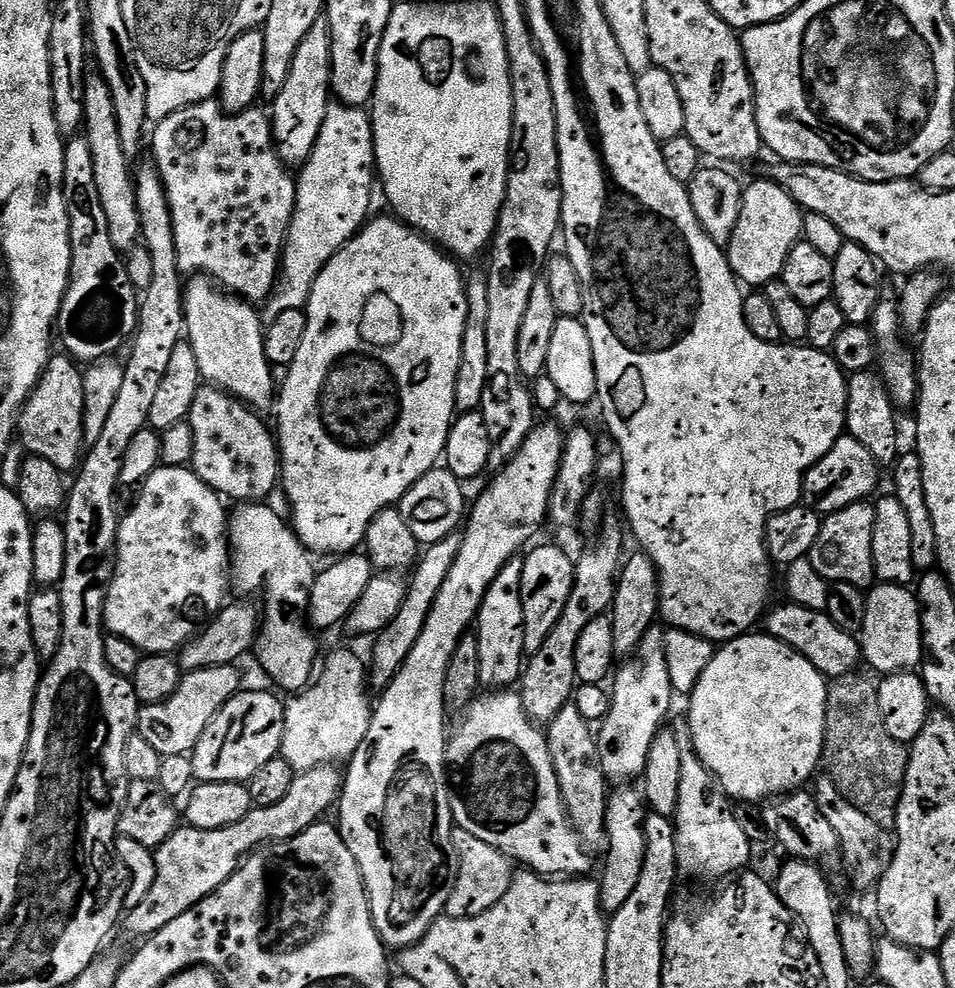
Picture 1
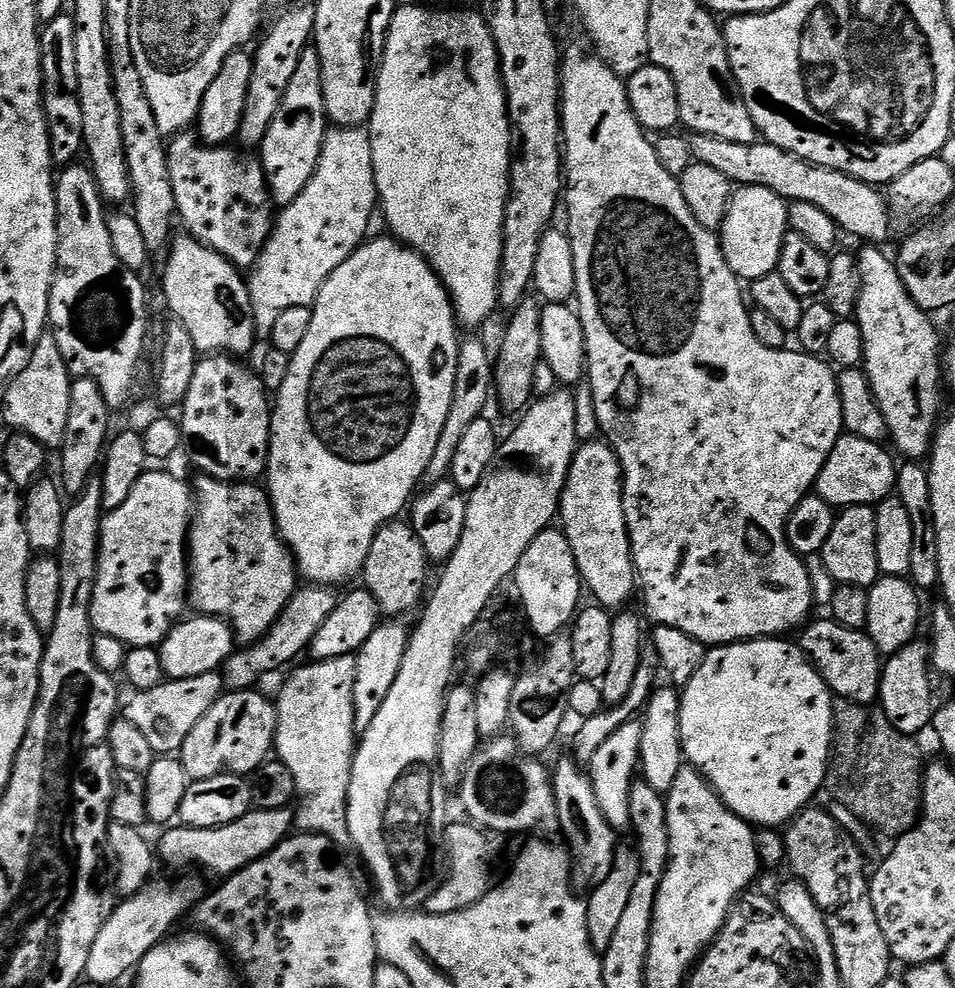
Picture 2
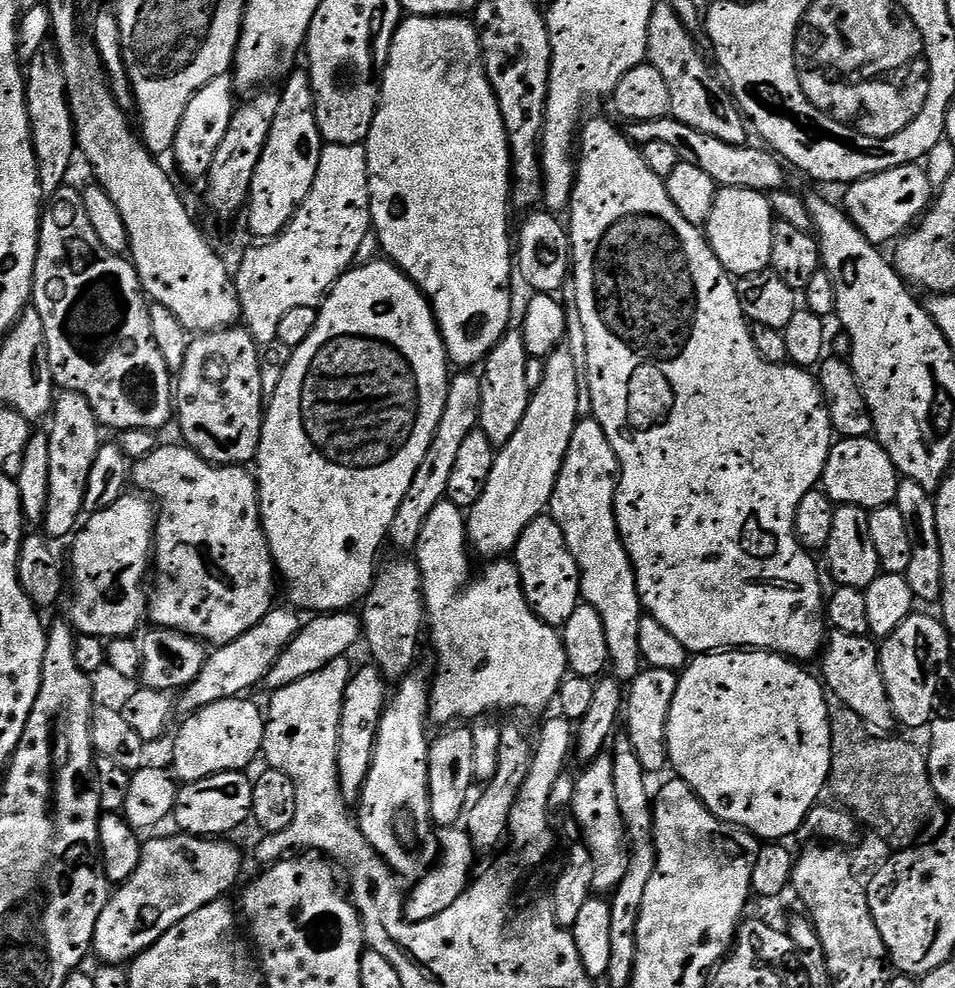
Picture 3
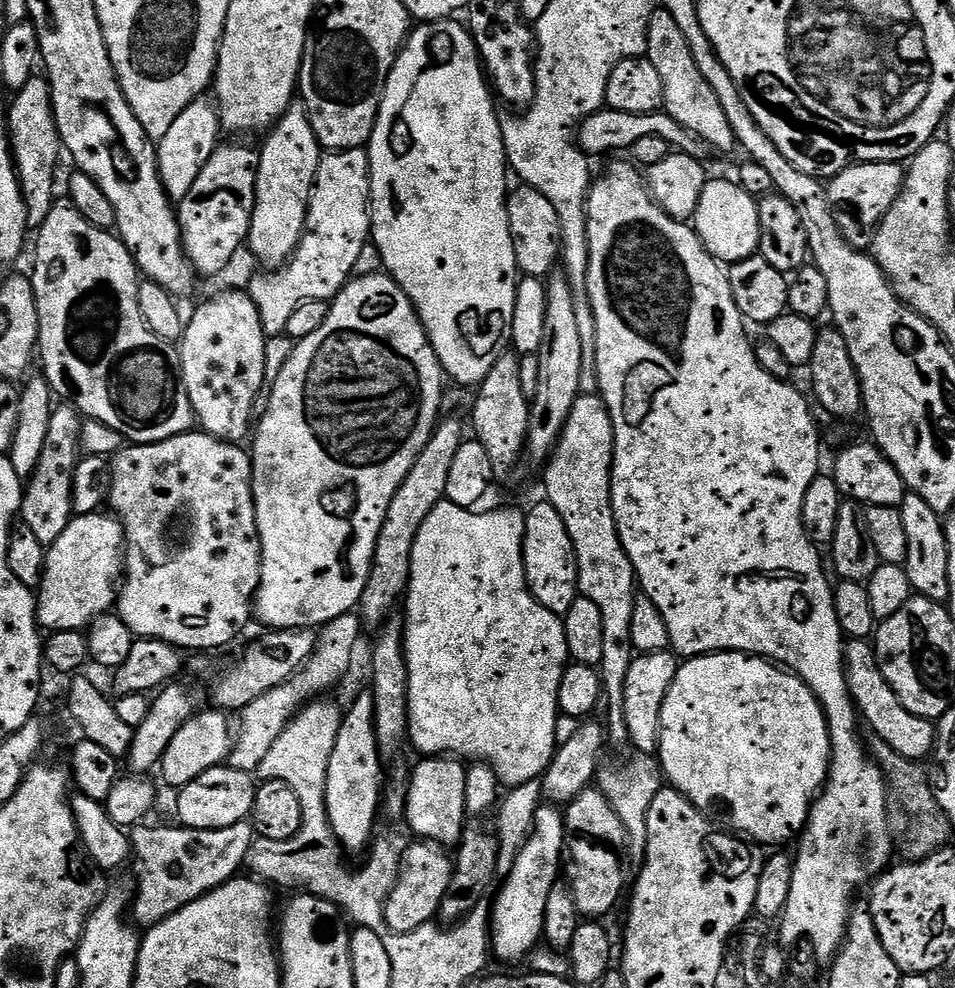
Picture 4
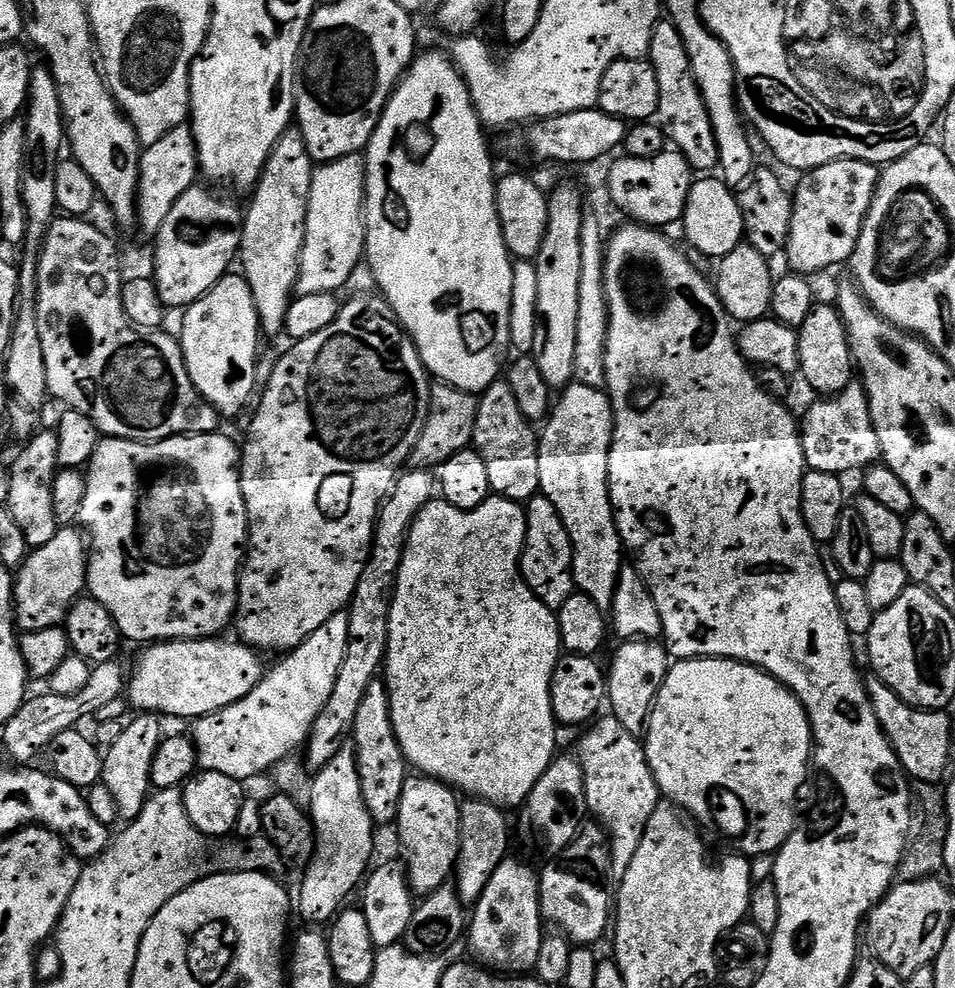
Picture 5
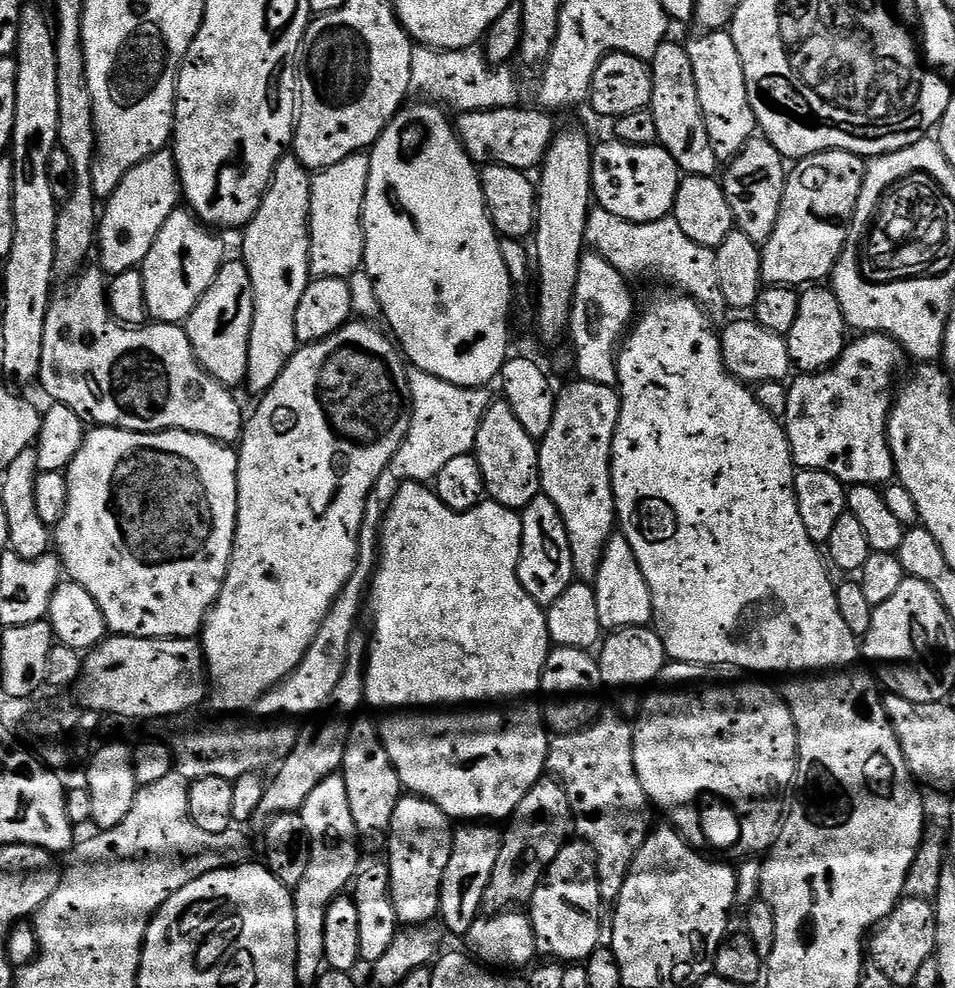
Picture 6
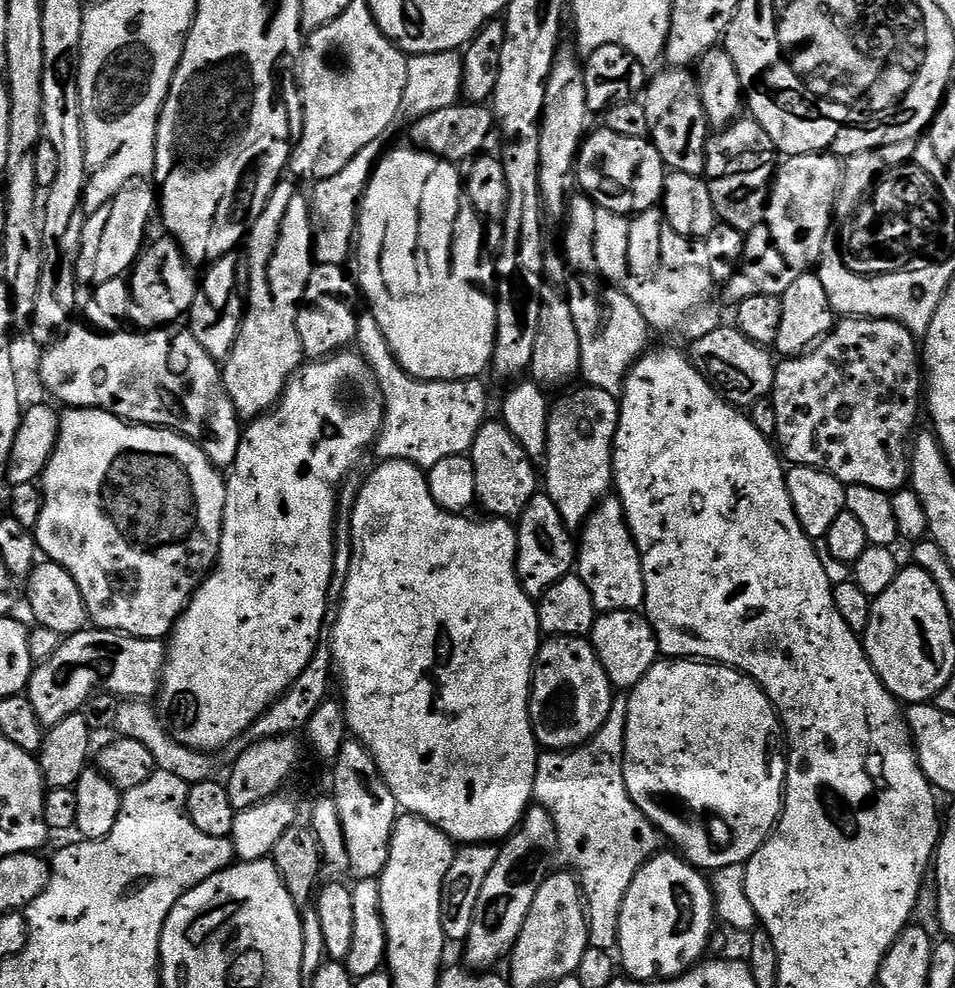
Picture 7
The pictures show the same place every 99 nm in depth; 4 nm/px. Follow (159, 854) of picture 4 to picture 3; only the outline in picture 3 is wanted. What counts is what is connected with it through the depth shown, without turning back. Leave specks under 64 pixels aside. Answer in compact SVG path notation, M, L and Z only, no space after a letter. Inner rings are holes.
M156 836L153 840L145 839L140 849L138 869L119 885L109 897L106 910L99 915L95 927L93 953L110 966L122 966L145 952L168 930L172 929L183 918L209 905L210 902L225 897L236 884L244 860L240 852L228 838L209 838L206 836Z

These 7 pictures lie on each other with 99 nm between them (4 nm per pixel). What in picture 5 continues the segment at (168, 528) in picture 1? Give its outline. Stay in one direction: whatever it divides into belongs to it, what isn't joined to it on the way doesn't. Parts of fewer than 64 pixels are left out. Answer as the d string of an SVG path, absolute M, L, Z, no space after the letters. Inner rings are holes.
M72 526L61 527L46 546L31 549L15 573L14 607L21 633L61 627L73 604L85 595L90 548L85 537L76 530Z

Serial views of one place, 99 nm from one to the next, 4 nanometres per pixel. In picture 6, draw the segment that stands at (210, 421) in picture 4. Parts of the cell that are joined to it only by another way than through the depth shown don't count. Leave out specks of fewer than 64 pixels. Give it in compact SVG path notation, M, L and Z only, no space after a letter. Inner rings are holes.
M229 259L218 270L214 282L189 314L186 331L200 365L225 386L243 385L248 374L248 339L254 318L254 294L250 270L243 259Z

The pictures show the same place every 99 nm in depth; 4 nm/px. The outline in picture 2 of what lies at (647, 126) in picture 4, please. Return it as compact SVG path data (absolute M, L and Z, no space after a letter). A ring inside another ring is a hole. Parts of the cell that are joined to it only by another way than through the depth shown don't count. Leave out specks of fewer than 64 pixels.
M688 132L686 139L690 146L690 154L697 164L711 166L726 174L726 178L736 186L766 186L766 190L774 190L789 202L808 202L818 206L835 222L841 233L849 232L852 236L864 240L860 242L880 242L888 236L890 213L887 199L880 196L875 187L845 172L831 172L828 168L818 168L807 160L798 158L786 150L767 142L743 144L742 142L726 142L722 138L710 138L710 134Z

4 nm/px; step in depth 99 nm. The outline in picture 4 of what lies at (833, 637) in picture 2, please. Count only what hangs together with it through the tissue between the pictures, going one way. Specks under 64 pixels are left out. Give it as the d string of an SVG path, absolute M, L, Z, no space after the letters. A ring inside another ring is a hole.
M848 640L846 644L846 671L848 674L848 689L852 692L852 700L855 701L859 715L876 731L876 740L889 744L897 754L901 761L908 760L924 760L933 755L936 747L936 724L931 720L923 720L914 714L910 714L910 710L906 710L906 706L902 706L902 702L898 698L898 694L894 694L894 690L890 686L890 682L886 682L886 678L880 669L880 663L876 657L875 647L868 640Z

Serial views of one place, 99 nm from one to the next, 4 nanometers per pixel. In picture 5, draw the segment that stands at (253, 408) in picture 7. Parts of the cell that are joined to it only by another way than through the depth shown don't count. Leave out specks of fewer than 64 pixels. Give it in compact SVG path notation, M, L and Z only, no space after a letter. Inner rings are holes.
M298 130L282 133L260 175L260 181L251 193L252 205L244 212L238 264L244 267L242 275L254 294L260 327L265 337L284 332L284 319L294 299L308 221L313 167L314 161L308 152L304 135Z

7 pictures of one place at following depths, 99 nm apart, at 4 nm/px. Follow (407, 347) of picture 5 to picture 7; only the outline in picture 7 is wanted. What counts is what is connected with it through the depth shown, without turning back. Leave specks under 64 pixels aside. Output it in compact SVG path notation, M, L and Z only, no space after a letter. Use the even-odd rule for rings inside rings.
M345 350L337 352L335 356L305 363L289 380L279 404L272 411L255 417L249 424L252 425L249 428L247 425L240 437L236 461L231 466L232 477L229 475L226 480L228 493L216 566L188 601L188 607L176 622L166 650L164 675L158 693L163 719L174 739L187 748L195 748L205 754L215 753L215 748L224 748L227 744L234 743L243 732L245 735L252 723L287 692L288 687L300 677L302 670L306 670L306 666L310 666L310 658L314 658L316 649L321 647L320 635L323 632L325 635L326 632L324 619L328 616L328 591L332 588L332 575L336 572L336 495L340 492L340 483L351 474L352 467L363 458L364 451L367 448L369 451L375 445L380 431L384 429L384 395L374 370L359 351Z

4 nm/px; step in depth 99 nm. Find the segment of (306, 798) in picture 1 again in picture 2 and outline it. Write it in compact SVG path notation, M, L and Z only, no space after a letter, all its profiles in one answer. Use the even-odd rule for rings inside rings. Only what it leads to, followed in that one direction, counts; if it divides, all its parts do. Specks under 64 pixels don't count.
M289 807L278 810L253 808L242 818L222 827L194 828L188 825L169 827L163 831L165 833L159 844L157 842L156 852L159 859L161 856L172 868L186 868L196 864L220 876L219 878L227 878L246 865L260 860L266 853L272 852L281 841L288 838L295 822L295 813Z

